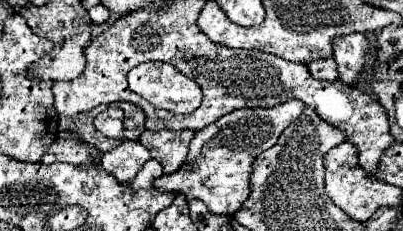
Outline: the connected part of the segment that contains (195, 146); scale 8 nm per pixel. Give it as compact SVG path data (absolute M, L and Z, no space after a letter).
M288 100L274 108L242 108L234 110L214 124L196 132L190 142L186 162L174 174L160 176L154 184L158 190L182 192L188 200L200 198L214 214L236 214L250 194L250 172L254 158L272 148L282 130L294 122L304 110L302 100Z

